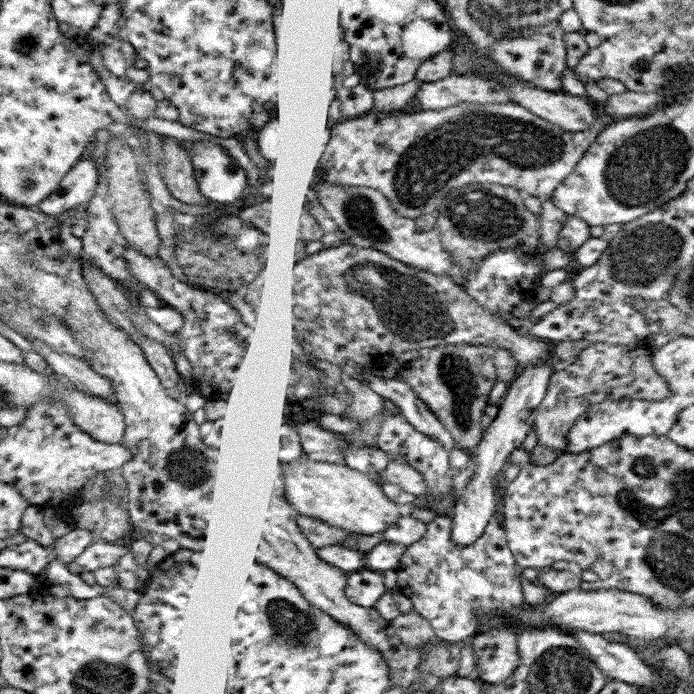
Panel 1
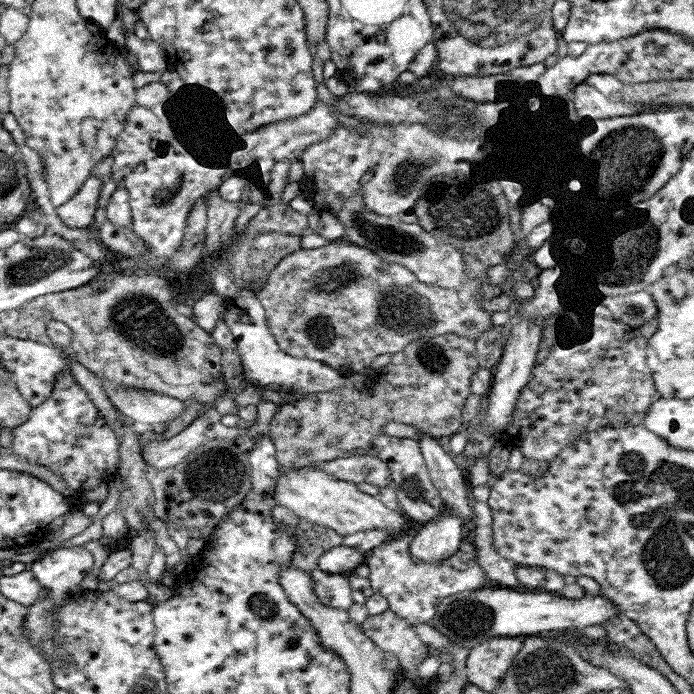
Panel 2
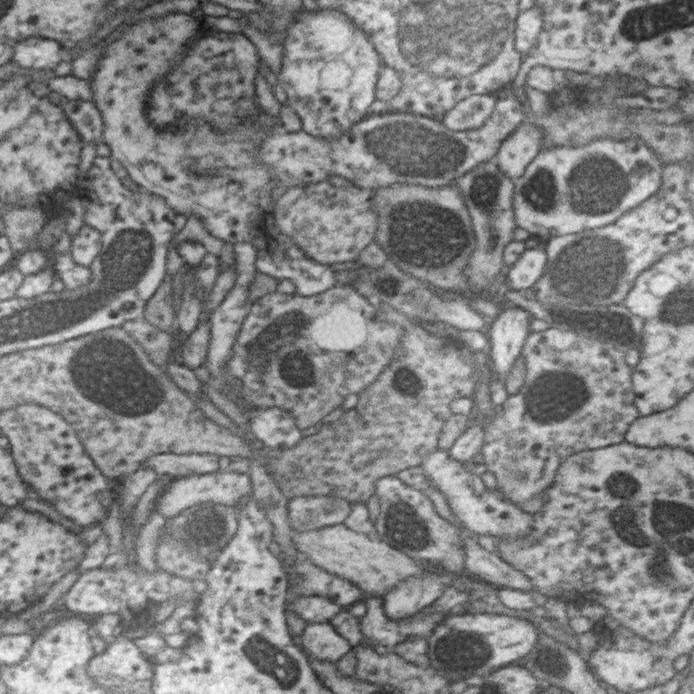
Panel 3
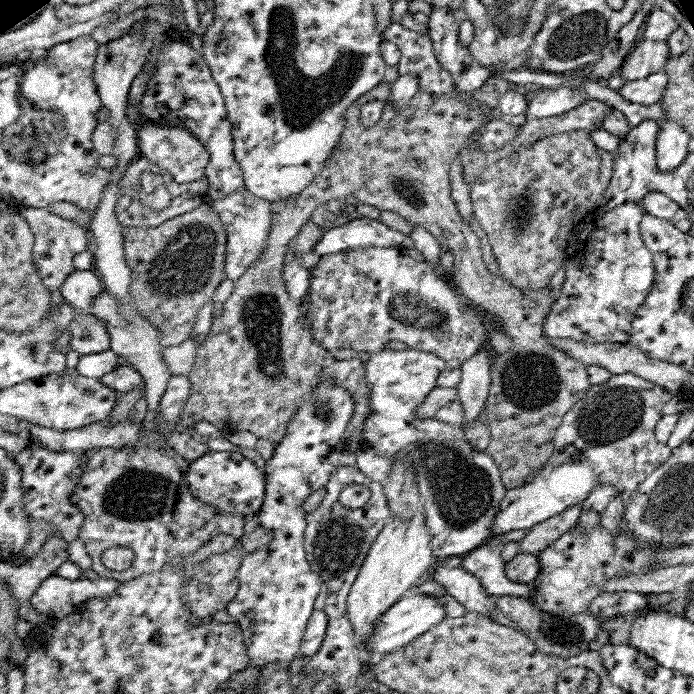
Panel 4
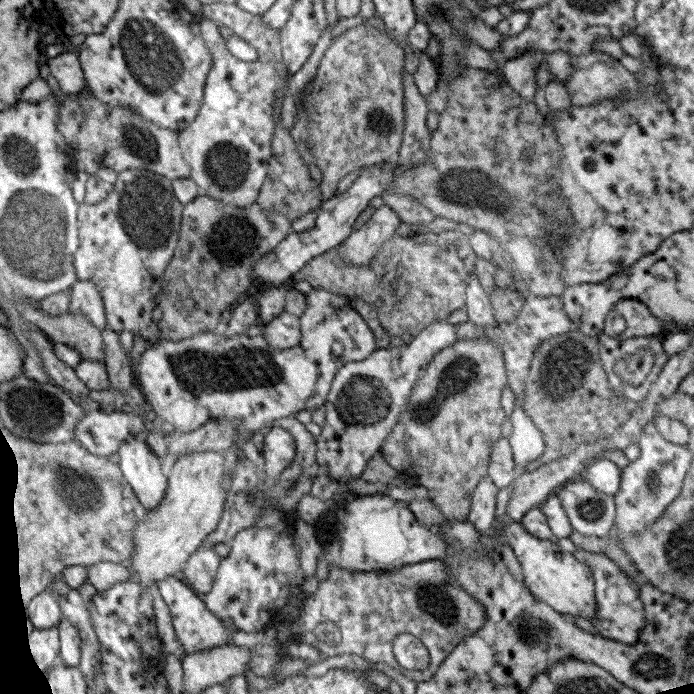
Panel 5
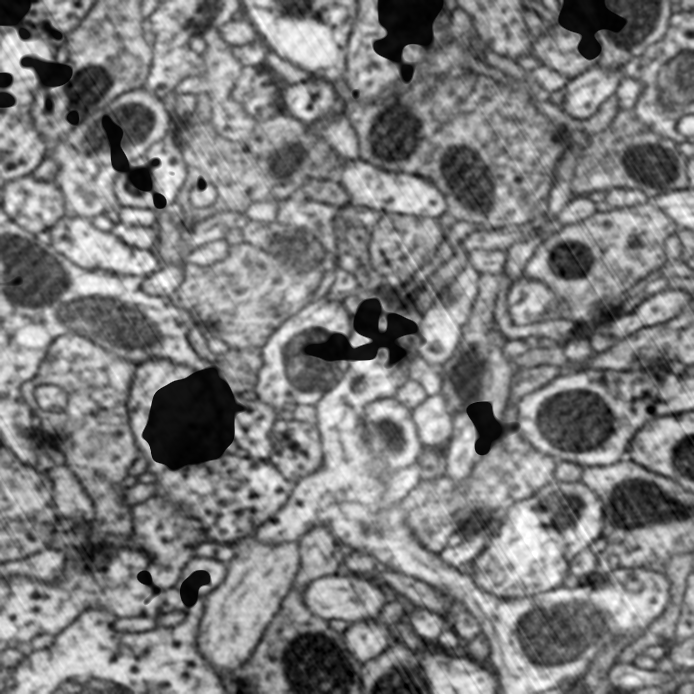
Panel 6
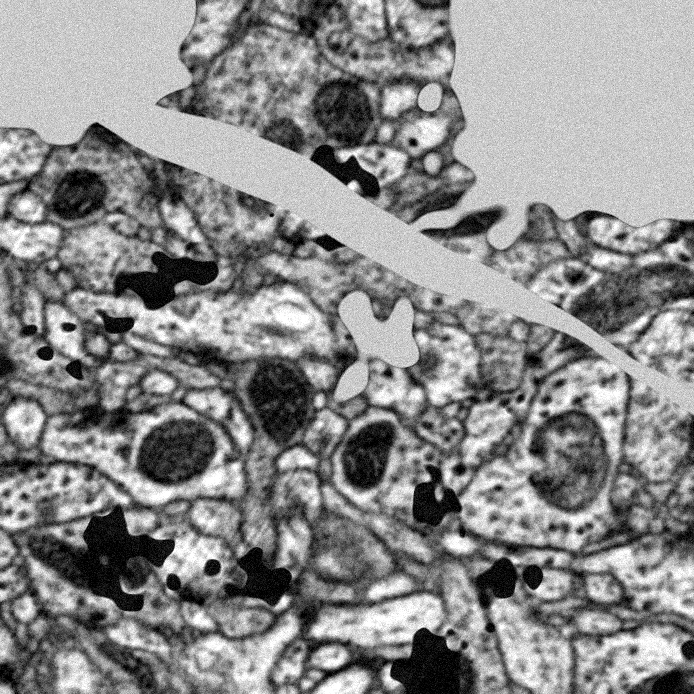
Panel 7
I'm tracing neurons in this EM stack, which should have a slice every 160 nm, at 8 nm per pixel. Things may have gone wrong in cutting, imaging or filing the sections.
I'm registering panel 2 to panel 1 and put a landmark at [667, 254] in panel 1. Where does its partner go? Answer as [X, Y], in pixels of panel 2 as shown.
[634, 248]

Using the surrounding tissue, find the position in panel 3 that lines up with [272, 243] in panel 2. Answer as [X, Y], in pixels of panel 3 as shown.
[242, 288]

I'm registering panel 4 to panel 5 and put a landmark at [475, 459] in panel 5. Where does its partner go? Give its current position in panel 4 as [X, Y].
[198, 371]

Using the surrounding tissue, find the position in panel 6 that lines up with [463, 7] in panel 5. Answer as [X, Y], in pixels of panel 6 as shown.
[653, 145]

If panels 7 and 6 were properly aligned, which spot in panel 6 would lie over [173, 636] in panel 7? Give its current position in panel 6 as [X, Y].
[582, 594]

